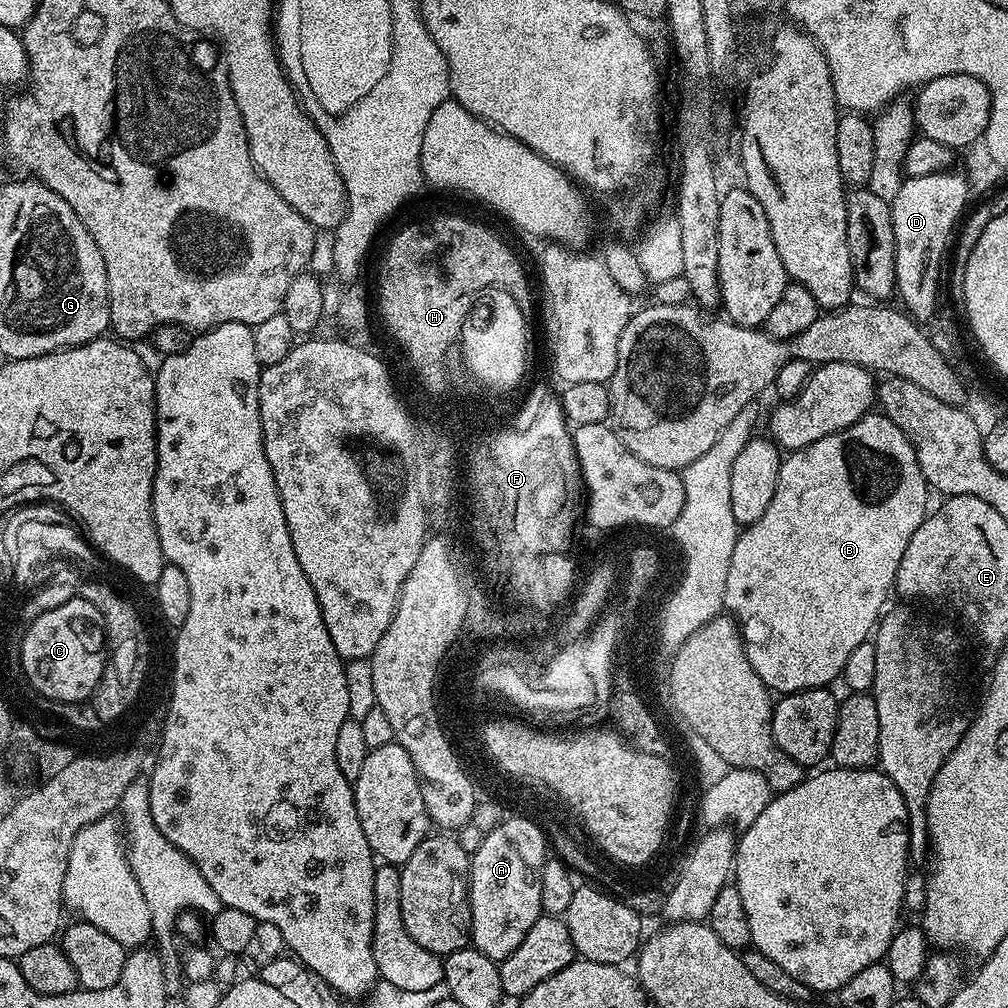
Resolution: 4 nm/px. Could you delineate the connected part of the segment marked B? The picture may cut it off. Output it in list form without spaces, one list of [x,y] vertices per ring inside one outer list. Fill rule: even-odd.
[[[873,410],[854,422],[841,432],[830,434],[826,438],[818,438],[805,448],[789,451],[781,459],[778,486],[774,490],[774,498],[770,506],[766,506],[766,514],[758,518],[758,522],[747,525],[737,535],[734,554],[730,554],[730,570],[726,570],[726,590],[723,607],[727,609],[733,620],[740,626],[740,636],[744,639],[744,649],[750,658],[750,666],[762,678],[769,690],[776,694],[801,692],[811,688],[828,688],[831,680],[843,673],[846,658],[863,640],[869,639],[885,611],[884,603],[888,595],[893,595],[898,574],[898,562],[902,562],[902,554],[906,554],[906,546],[910,538],[914,538],[914,530],[923,522],[930,511],[930,489],[922,470],[918,466],[918,458],[914,446],[898,430],[898,426],[890,417]]]

